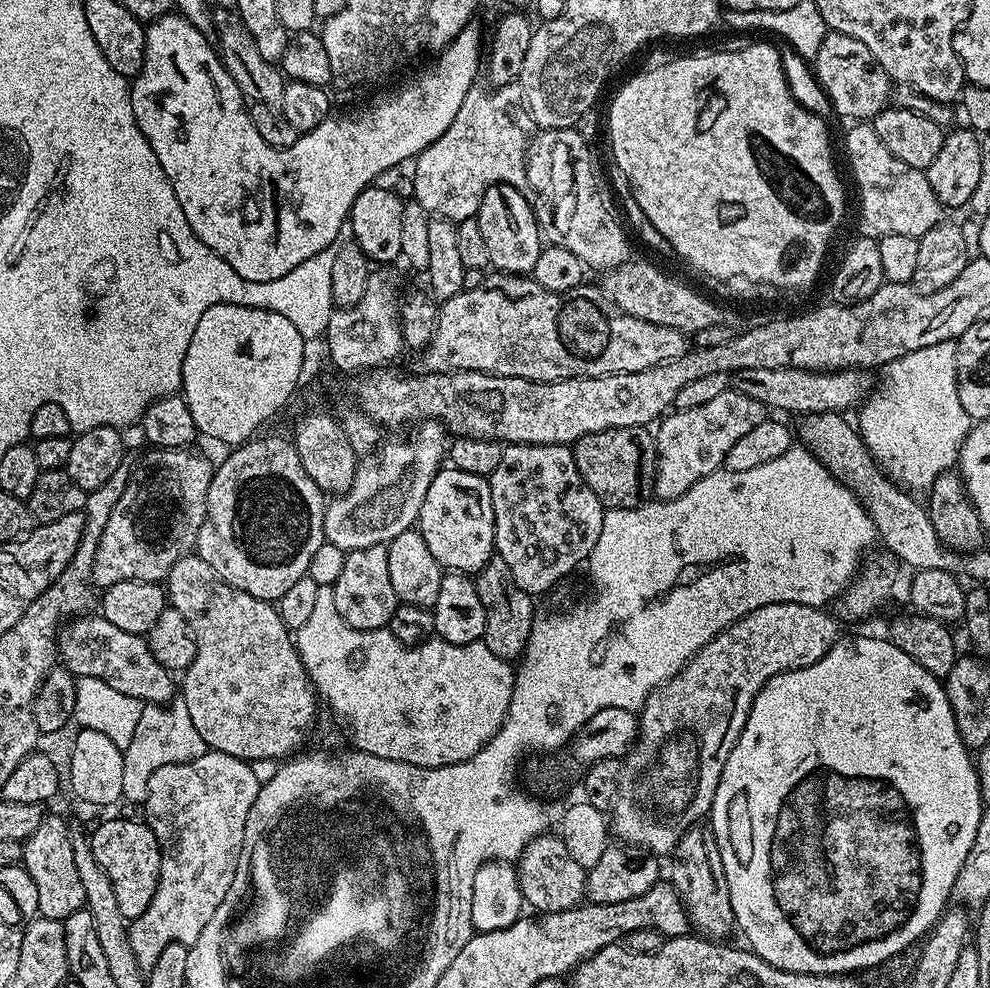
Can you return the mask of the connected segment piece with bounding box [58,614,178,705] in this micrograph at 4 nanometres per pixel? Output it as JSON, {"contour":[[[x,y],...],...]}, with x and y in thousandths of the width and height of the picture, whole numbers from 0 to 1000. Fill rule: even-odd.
{"contour":[[[82,621],[66,631],[59,641],[59,664],[64,675],[80,686],[99,686],[131,706],[151,713],[169,714],[179,703],[175,681],[156,666],[145,644],[127,642],[100,621]],[[178,700],[178,703],[176,703]]]}

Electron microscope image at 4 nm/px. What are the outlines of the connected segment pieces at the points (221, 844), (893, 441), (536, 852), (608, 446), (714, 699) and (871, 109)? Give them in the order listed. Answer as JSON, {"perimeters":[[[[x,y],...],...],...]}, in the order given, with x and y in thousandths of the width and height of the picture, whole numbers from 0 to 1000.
{"perimeters":[[[[209,759],[194,770],[164,775],[153,784],[143,819],[162,857],[162,888],[147,925],[128,936],[131,959],[144,982],[160,974],[169,955],[194,956],[232,901],[248,826],[265,793],[255,777],[252,770]]],[[[957,344],[947,346],[947,350],[935,350],[932,354],[911,358],[911,362],[903,362],[903,366],[888,373],[887,381],[889,386],[886,389],[884,386],[873,408],[867,413],[869,442],[895,483],[914,496],[925,500],[929,497],[932,499],[940,495],[942,488],[952,479],[967,473],[970,453],[984,428],[976,419],[976,415],[972,415],[972,407],[968,407],[966,349]]],[[[565,845],[540,846],[523,867],[520,876],[525,888],[525,903],[529,906],[534,920],[542,919],[542,924],[567,923],[583,918],[592,907],[592,880],[576,868],[576,863]]],[[[654,432],[649,433],[617,433],[607,437],[592,439],[582,446],[578,453],[578,463],[584,472],[584,480],[600,496],[611,515],[643,514],[652,504],[658,503],[663,489],[663,447],[660,438]]],[[[794,609],[793,611],[779,611],[778,613],[770,613],[766,617],[762,617],[758,621],[754,621],[745,630],[741,630],[733,638],[729,638],[720,648],[713,650],[713,654],[709,654],[709,658],[705,658],[705,662],[701,662],[701,666],[697,666],[697,670],[685,682],[681,682],[681,686],[677,686],[669,694],[665,694],[651,709],[651,716],[645,718],[645,746],[642,749],[637,760],[629,766],[626,779],[626,795],[624,796],[624,804],[622,812],[616,822],[616,838],[620,843],[623,851],[629,852],[631,855],[637,856],[642,860],[649,860],[660,864],[678,864],[683,860],[684,852],[689,848],[689,844],[693,839],[706,835],[707,830],[716,825],[721,812],[721,804],[725,800],[725,791],[729,787],[729,779],[733,775],[733,767],[737,763],[737,759],[741,759],[741,755],[745,751],[745,747],[752,738],[754,727],[760,718],[762,706],[770,698],[770,694],[778,686],[782,686],[791,680],[798,678],[806,678],[818,674],[822,670],[826,670],[826,666],[830,666],[838,658],[838,654],[842,654],[851,643],[848,632],[842,624],[832,615],[823,615],[822,613],[810,613],[806,609]]],[[[836,30],[829,47],[826,48],[822,66],[824,66],[824,77],[828,80],[828,85],[832,88],[832,93],[836,96],[841,111],[846,116],[854,117],[857,123],[880,122],[881,118],[898,108],[902,86],[896,75],[886,66],[885,60],[879,55],[879,51],[875,51],[875,47],[867,38],[863,38],[859,34]]]]}

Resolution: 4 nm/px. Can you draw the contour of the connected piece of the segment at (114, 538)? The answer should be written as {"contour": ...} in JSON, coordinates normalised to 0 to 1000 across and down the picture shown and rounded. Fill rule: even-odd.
{"contour":[[[193,452],[154,453],[142,464],[141,471],[132,475],[127,496],[123,496],[123,504],[119,504],[119,512],[115,512],[115,520],[111,520],[107,536],[103,536],[99,561],[95,561],[93,590],[98,596],[110,595],[115,589],[165,588],[176,569],[197,556],[198,541],[208,524],[208,504],[216,470],[194,456],[198,455]]]}

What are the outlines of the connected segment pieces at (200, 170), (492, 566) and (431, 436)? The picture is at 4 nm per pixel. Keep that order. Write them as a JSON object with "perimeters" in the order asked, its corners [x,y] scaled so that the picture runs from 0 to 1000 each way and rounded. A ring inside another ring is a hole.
{"perimeters":[[[[181,14],[162,16],[148,25],[145,33],[147,55],[143,63],[143,71],[131,85],[135,119],[139,123],[143,136],[147,136],[147,144],[152,144],[156,156],[160,156],[160,164],[164,168],[164,172],[168,172],[168,180],[172,180],[172,188],[176,188],[180,209],[184,209],[184,217],[188,217],[188,225],[192,225],[192,233],[196,233],[198,240],[204,245],[208,245],[208,249],[212,249],[212,253],[216,253],[216,257],[220,257],[220,261],[232,265],[232,269],[236,269],[239,277],[244,277],[244,281],[253,285],[277,285],[277,281],[285,281],[285,277],[293,277],[293,273],[297,273],[297,269],[305,269],[305,265],[309,265],[309,261],[317,261],[317,257],[336,250],[344,242],[345,229],[353,226],[356,210],[362,196],[366,196],[368,190],[379,187],[382,176],[386,176],[391,170],[404,170],[407,162],[415,163],[423,158],[426,152],[430,152],[430,148],[434,148],[434,144],[446,140],[446,136],[451,136],[451,132],[455,132],[455,123],[459,123],[459,119],[463,119],[463,111],[466,110],[467,103],[471,103],[471,95],[482,84],[481,76],[484,75],[485,69],[487,73],[485,28],[481,22],[475,22],[453,44],[453,48],[437,60],[440,62],[437,63],[436,69],[430,70],[421,81],[406,86],[401,93],[392,93],[389,97],[382,98],[377,103],[376,109],[368,109],[365,113],[356,113],[353,117],[333,115],[317,132],[306,135],[301,140],[301,144],[297,144],[297,148],[278,150],[265,144],[265,136],[261,136],[261,132],[257,132],[255,114],[248,104],[246,94],[242,92],[234,76],[227,71],[219,50],[215,48],[212,40],[212,46],[210,46],[210,40],[206,36],[209,35],[203,29],[197,28],[187,16]]],[[[498,562],[491,574],[480,580],[483,606],[487,609],[487,617],[491,617],[491,634],[489,635],[488,650],[503,666],[517,670],[528,665],[529,658],[533,654],[533,648],[537,644],[537,635],[543,622],[542,608],[519,589],[519,581],[515,581],[515,573],[507,569],[507,565]]],[[[428,437],[417,445],[389,444],[375,461],[367,463],[360,471],[356,491],[330,507],[328,548],[354,560],[370,553],[392,552],[402,540],[413,537],[424,525],[430,496],[451,462],[449,438],[445,437]]]]}

